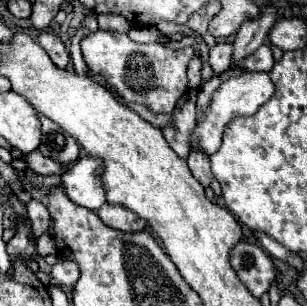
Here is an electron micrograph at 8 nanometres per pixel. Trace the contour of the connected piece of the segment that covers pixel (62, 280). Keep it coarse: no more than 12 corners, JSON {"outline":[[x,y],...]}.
{"outline":[[58,258],[52,278],[66,288],[78,282],[74,260]]}

